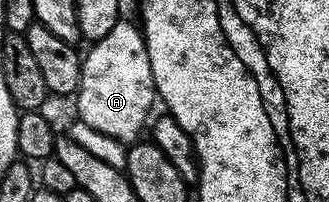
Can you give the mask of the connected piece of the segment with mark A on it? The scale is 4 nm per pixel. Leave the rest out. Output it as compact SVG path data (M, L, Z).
M120 18L105 38L88 47L91 49L82 57L81 82L73 100L81 123L93 126L93 130L101 130L101 134L109 134L109 138L119 140L125 146L136 143L142 132L144 135L152 115L151 107L157 104L153 66L149 66L143 29L132 20Z

